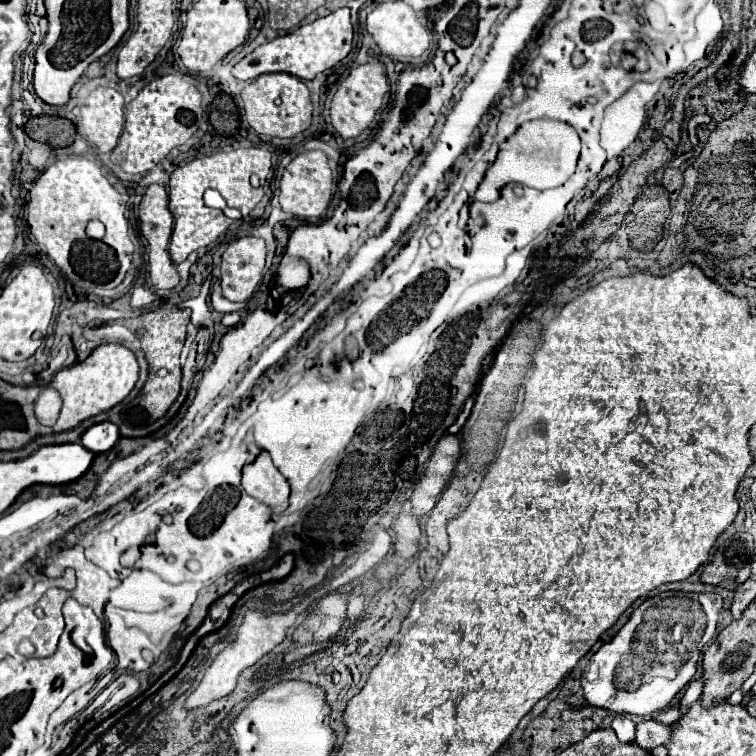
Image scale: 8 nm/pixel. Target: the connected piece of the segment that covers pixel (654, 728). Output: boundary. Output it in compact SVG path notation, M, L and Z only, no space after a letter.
M654 718L644 720L644 722L636 724L636 738L634 738L634 742L640 748L644 748L644 750L652 750L652 748L656 748L660 744L666 744L670 740L674 726L676 726L676 722L662 724L662 722L654 720Z

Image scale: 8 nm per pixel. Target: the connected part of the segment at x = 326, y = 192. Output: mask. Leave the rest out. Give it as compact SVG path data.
M306 150L298 154L284 168L284 174L280 180L280 206L284 212L302 220L316 220L326 214L332 194L334 194L334 178L332 178L332 170L328 168L328 160L324 152Z

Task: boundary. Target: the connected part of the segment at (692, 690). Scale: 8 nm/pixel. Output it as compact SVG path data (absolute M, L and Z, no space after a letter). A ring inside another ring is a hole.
M700 678L698 680L694 680L688 688L686 688L686 692L684 692L684 698L680 700L680 716L684 718L686 714L688 714L688 710L690 710L690 706L700 698L700 694L702 694L702 684L700 684Z

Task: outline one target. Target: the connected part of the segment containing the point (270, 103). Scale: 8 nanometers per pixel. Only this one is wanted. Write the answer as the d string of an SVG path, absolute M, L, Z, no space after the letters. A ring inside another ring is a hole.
M262 74L242 90L244 110L250 126L264 136L292 138L304 132L312 120L310 92L306 84L290 74Z

